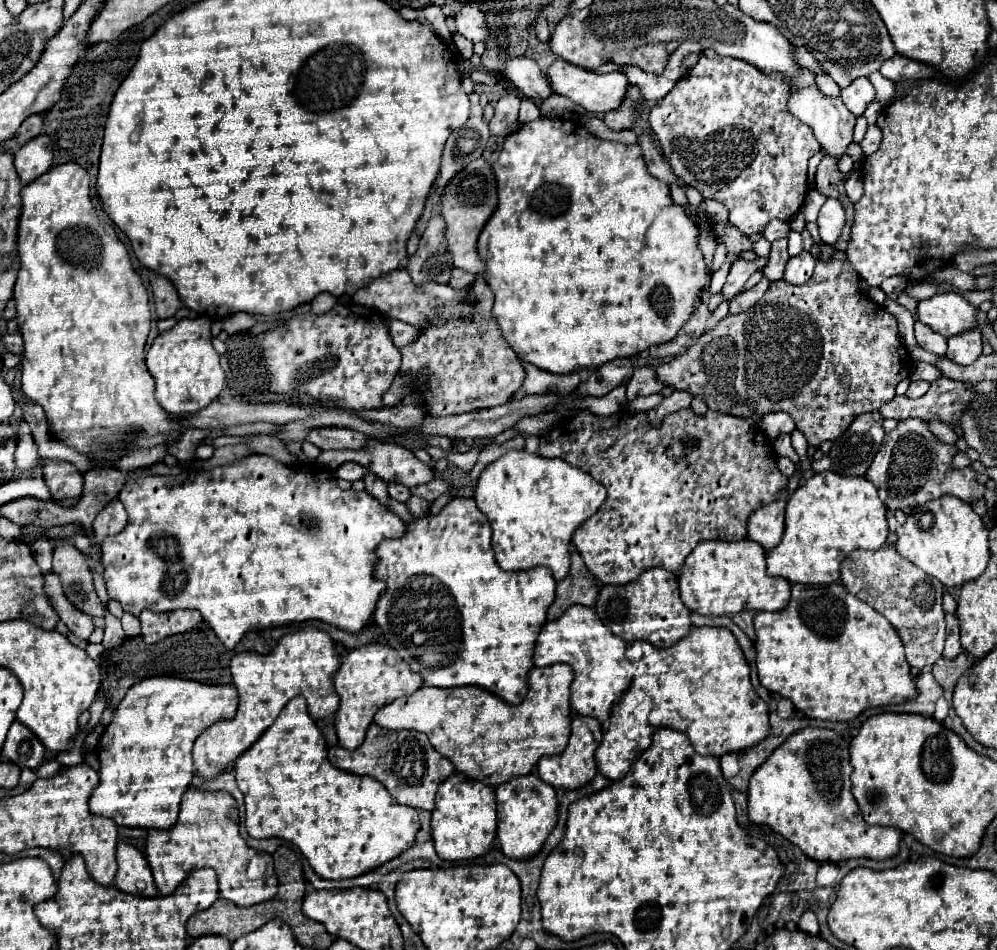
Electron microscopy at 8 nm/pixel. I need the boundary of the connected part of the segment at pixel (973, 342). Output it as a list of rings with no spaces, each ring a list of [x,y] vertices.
[[[971,328],[973,332],[961,332],[959,336],[947,338],[947,358],[957,364],[971,364],[981,356],[981,334],[977,328]]]

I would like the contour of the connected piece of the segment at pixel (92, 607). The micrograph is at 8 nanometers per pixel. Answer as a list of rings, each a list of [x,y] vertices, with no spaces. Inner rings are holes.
[[[59,544],[53,550],[53,570],[63,580],[65,596],[85,614],[103,616],[103,606],[95,594],[89,564],[71,544]]]

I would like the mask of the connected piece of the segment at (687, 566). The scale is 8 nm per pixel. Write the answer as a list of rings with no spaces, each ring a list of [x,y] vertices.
[[[751,538],[737,542],[703,540],[687,556],[679,574],[681,600],[691,612],[703,616],[731,616],[741,610],[783,610],[791,596],[791,584],[779,576],[767,576],[765,550]]]

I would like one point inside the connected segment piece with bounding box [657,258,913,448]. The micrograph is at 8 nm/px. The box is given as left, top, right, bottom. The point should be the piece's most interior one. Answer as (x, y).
(824, 352)

